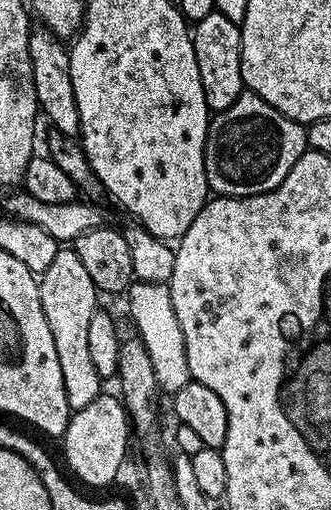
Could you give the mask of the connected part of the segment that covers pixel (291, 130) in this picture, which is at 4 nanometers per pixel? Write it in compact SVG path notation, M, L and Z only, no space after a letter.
M242 91L239 99L222 113L213 113L205 140L205 170L207 183L214 194L223 197L250 197L271 191L287 179L287 171L307 152L307 129L300 121L283 115L259 95Z

